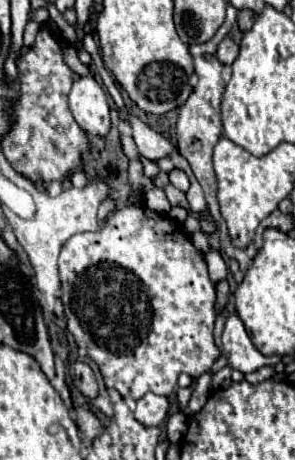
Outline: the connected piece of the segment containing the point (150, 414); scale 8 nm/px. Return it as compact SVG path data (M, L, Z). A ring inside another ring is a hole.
M148 392L138 400L134 418L144 426L162 426L168 416L168 398Z

